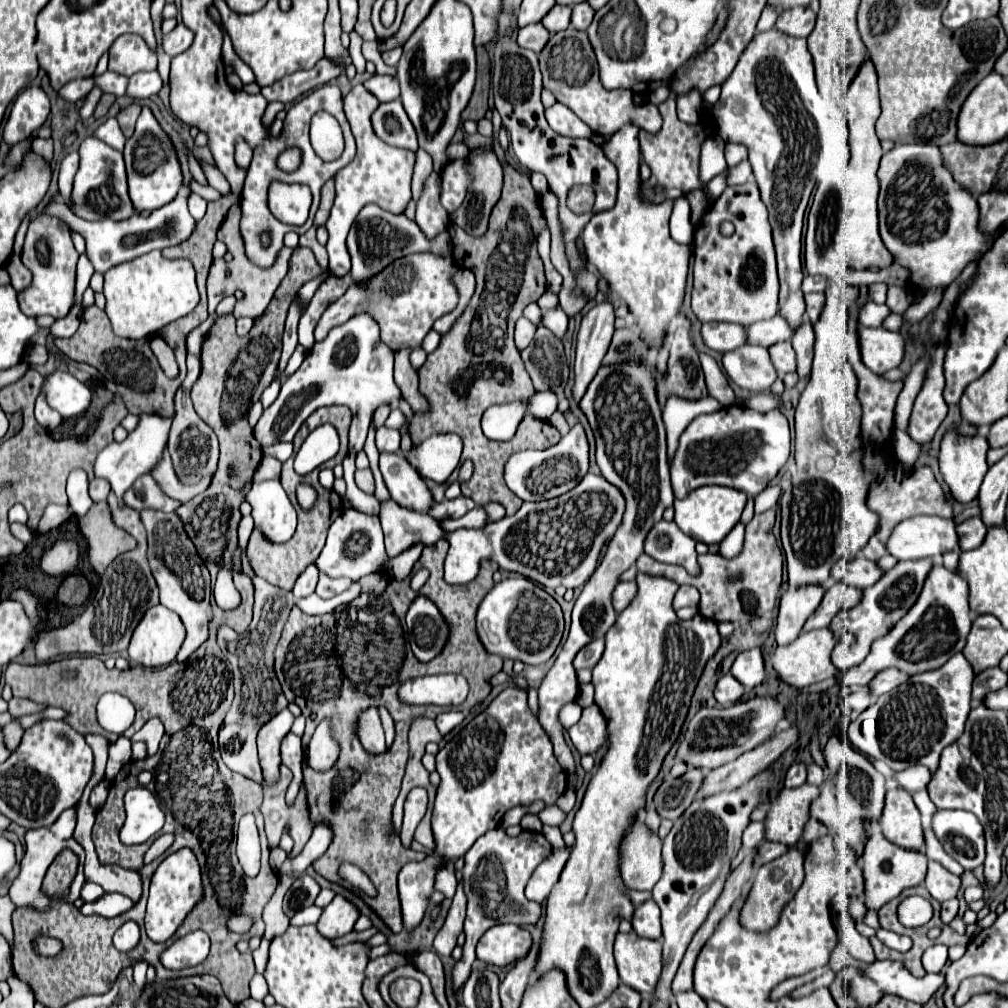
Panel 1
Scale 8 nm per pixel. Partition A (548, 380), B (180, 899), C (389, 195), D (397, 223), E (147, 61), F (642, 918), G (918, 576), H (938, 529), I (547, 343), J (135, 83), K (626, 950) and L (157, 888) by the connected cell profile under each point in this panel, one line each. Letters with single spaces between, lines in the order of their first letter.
A I
B L
C
D
E
F
G
H
J
K

